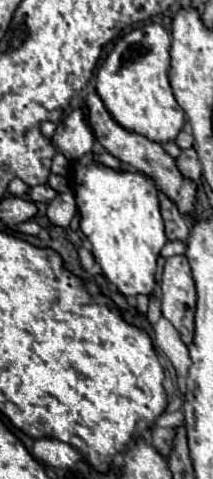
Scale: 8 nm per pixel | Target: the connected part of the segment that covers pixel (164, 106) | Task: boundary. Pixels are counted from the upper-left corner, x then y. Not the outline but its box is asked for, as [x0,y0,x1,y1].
[97,23,185,143]

